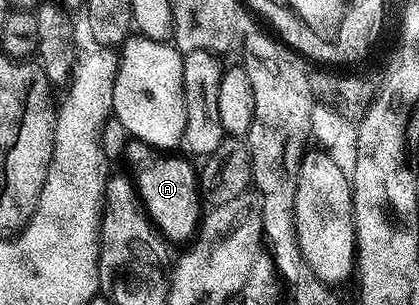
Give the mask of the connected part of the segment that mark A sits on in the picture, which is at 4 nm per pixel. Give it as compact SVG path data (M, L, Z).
M175 156L156 157L152 167L138 171L137 189L139 201L142 202L148 218L156 231L168 243L183 242L187 244L196 237L201 221L201 195L196 167L186 162L188 159L171 158Z

